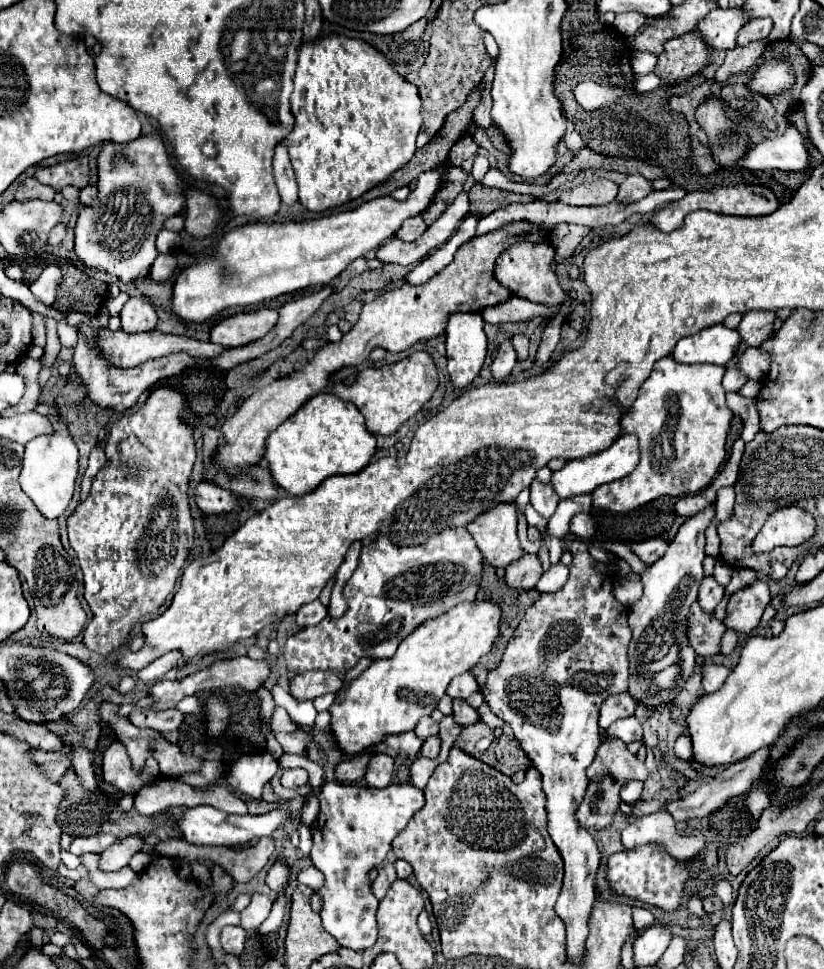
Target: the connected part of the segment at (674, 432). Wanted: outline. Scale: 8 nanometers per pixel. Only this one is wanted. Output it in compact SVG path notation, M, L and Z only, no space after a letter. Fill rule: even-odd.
M672 356L658 360L650 376L640 386L638 398L630 412L622 418L622 432L636 434L640 440L640 464L638 468L616 482L602 484L592 492L592 506L610 510L610 512L632 512L638 506L644 506L662 496L690 496L698 494L714 480L718 468L726 458L726 436L732 422L732 412L726 406L726 390L722 388L724 368L714 364L678 364Z

